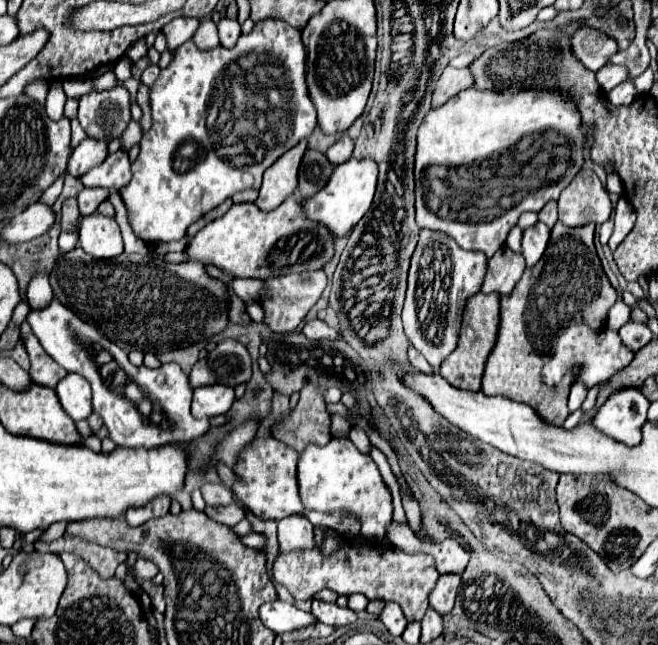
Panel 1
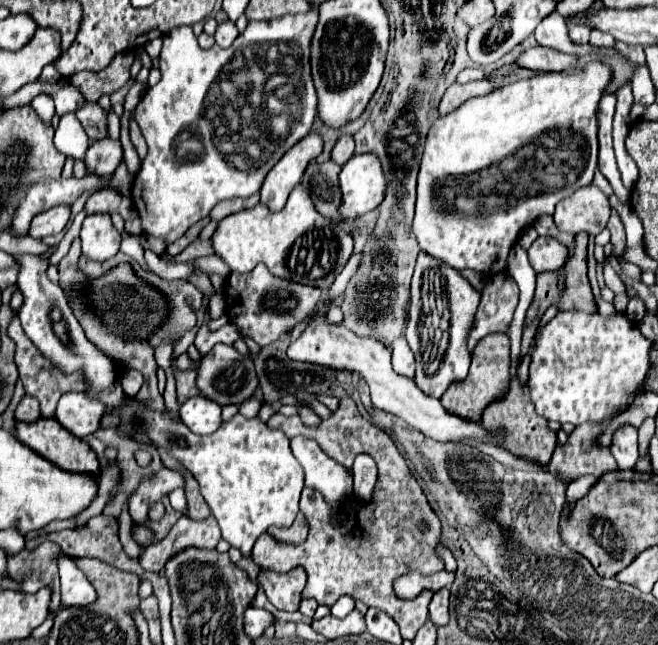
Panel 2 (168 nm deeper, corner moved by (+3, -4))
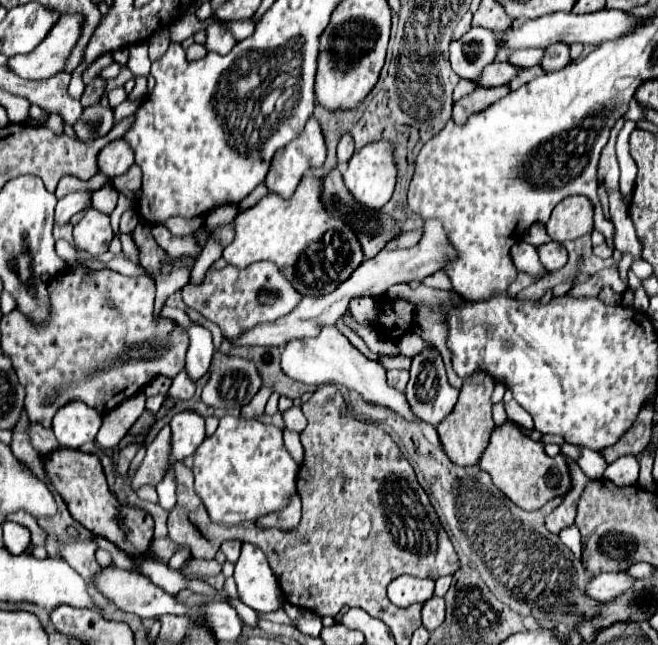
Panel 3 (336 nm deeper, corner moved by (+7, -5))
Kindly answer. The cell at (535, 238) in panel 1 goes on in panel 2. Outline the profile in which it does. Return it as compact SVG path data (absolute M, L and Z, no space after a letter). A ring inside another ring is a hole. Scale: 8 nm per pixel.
M539 237L529 249L529 261L537 273L559 271L565 265L569 249L553 237Z

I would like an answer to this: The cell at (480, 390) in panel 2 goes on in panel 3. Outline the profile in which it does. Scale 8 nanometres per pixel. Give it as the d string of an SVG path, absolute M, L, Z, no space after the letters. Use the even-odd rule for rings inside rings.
M479 370L477 374L471 374L463 382L455 410L451 410L449 418L443 418L441 424L437 426L445 454L459 466L475 464L487 446L489 432L495 426L493 416L491 416L491 408L493 408L491 394L493 394L493 390L495 390L495 378L491 374L485 374L483 370Z

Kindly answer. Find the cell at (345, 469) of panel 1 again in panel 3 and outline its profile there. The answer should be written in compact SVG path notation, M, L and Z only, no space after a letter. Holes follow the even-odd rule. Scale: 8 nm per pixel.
M285 430L283 436L285 436L285 446L287 446L289 454L293 456L293 460L295 460L299 466L303 466L303 462L305 462L305 450L303 450L303 446L301 446L299 434L293 432L293 430Z

